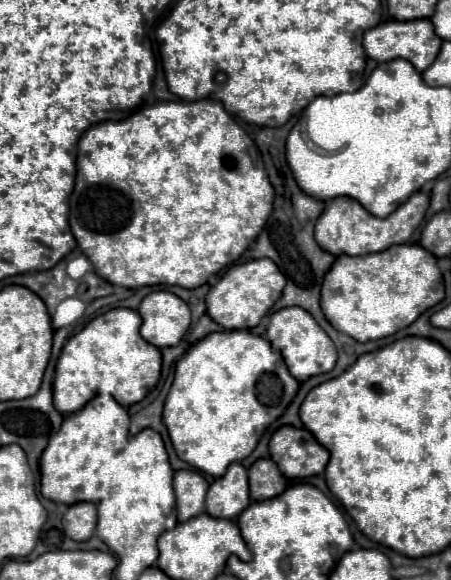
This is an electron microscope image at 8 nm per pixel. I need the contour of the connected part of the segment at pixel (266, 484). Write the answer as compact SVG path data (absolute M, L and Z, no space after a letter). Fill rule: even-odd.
M257 459L249 469L249 489L253 501L265 501L283 493L287 489L287 479L271 459Z

